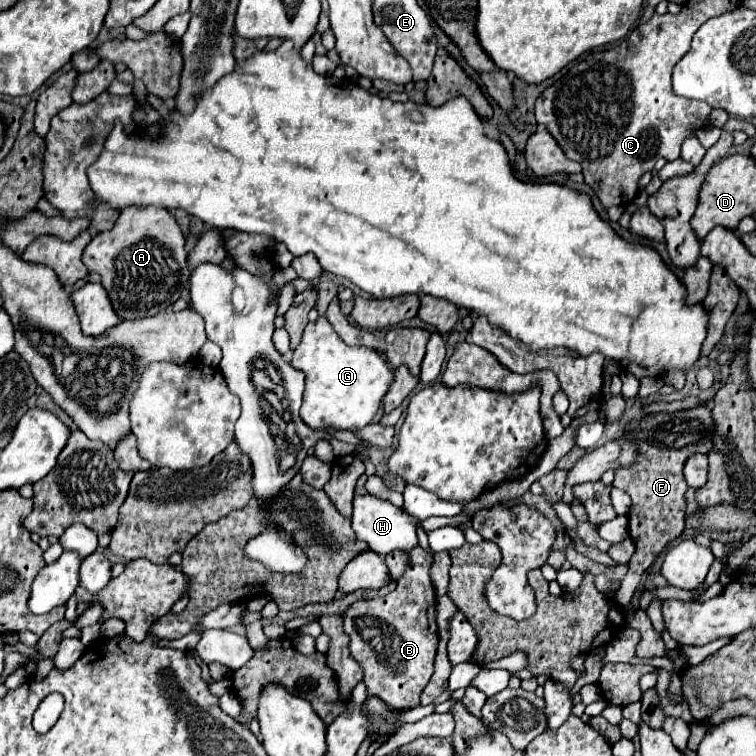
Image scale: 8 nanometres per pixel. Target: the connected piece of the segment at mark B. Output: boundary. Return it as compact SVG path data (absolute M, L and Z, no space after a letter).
M416 545L408 553L410 565L398 579L396 591L370 601L356 601L344 613L344 631L350 637L350 653L364 669L368 697L382 699L394 711L414 709L420 693L434 673L438 647L436 593L430 581L432 553Z

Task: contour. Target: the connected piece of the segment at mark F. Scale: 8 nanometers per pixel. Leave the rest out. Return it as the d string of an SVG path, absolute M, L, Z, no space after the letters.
M698 405L692 409L682 409L674 413L654 413L644 419L634 419L626 425L620 437L634 437L638 443L638 459L628 465L616 469L614 487L626 491L632 497L630 511L630 537L636 543L636 553L632 555L628 567L630 571L622 579L621 586L615 593L617 604L628 605L640 583L642 573L654 563L656 555L666 547L668 541L674 541L684 531L686 519L686 499L684 499L684 463L694 453L710 453L714 419L706 405Z

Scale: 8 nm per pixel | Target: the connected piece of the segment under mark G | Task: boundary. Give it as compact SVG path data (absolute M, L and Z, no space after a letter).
M320 317L316 323L308 323L300 345L294 349L290 365L306 375L300 419L314 431L358 431L366 427L380 409L382 397L394 379L388 363L382 359L382 353L370 347L346 345L326 317Z

